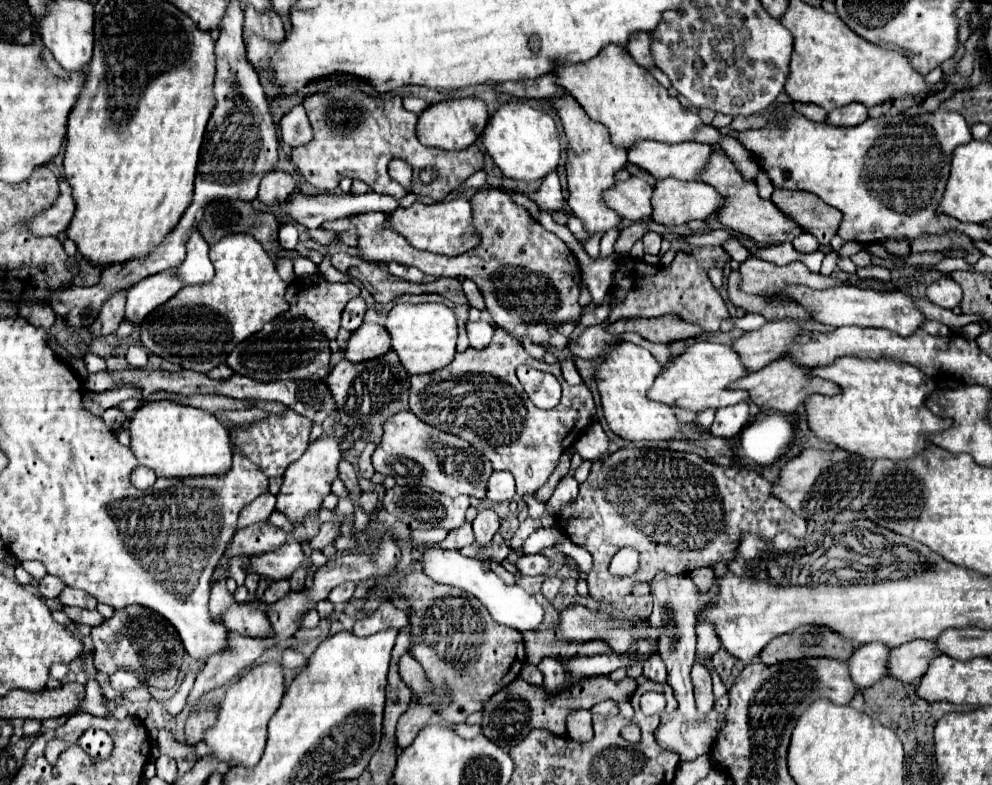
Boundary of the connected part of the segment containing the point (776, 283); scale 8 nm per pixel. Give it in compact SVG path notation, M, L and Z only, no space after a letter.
M756 256L748 258L740 266L742 282L740 288L748 294L764 294L764 292L778 292L780 288L788 284L798 284L798 286L808 286L814 290L830 288L832 284L848 284L840 282L836 278L826 278L822 274L812 274L802 262L792 262L786 266L778 266L766 260L760 260Z

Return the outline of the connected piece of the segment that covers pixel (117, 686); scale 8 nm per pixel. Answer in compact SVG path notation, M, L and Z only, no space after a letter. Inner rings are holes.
M119 670L110 676L110 684L112 688L120 692L126 689L137 688L141 685L141 682L135 675L130 675L134 673Z

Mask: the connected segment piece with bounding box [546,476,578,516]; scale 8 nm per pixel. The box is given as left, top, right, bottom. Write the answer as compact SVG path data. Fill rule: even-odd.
M564 476L564 478L558 482L552 498L550 498L548 504L546 504L550 516L556 516L558 510L560 510L560 506L570 504L576 496L578 496L578 482L576 482L572 476Z

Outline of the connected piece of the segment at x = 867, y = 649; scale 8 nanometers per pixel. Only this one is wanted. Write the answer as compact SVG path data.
M880 642L860 644L848 660L848 672L852 682L860 690L864 690L870 688L874 682L882 680L888 670L888 658L890 658L890 648L886 648Z

